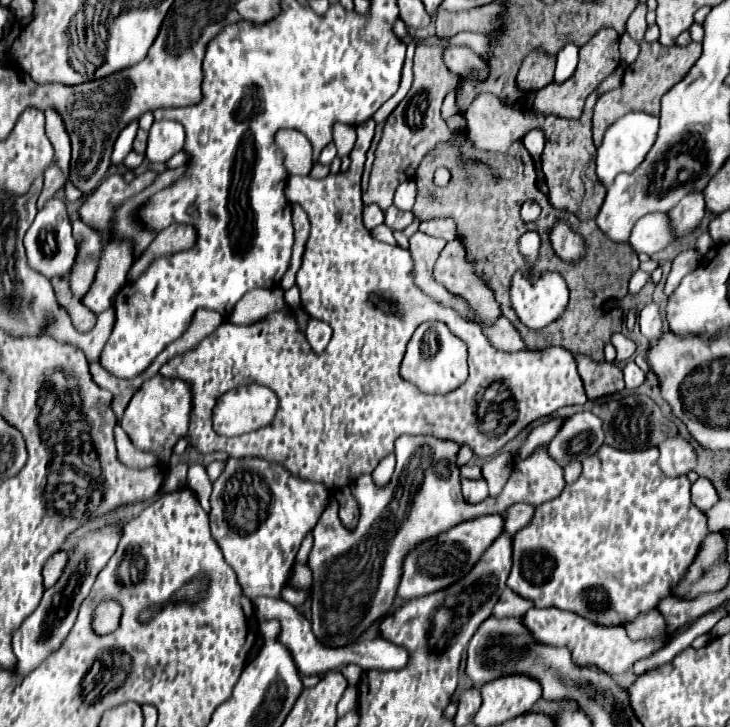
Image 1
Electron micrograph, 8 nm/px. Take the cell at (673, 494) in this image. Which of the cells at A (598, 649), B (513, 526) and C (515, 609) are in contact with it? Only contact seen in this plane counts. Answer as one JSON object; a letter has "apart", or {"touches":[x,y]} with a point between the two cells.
{"A":{"touches":[577,615]},"B":{"touches":[528,523]},"C":{"touches":[520,595]}}

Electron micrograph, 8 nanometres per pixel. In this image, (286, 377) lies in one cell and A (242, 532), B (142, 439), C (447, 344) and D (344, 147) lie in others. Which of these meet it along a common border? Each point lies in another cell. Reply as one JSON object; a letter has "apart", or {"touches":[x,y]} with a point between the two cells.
{"A":{"touches":[285,469]},"B":{"touches":[190,395]},"C":{"touches":[457,337]},"D":{"touches":[354,141]}}

